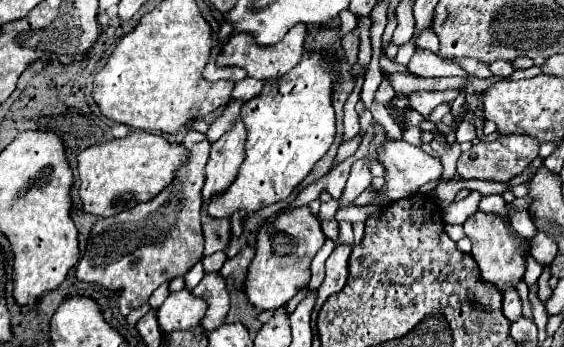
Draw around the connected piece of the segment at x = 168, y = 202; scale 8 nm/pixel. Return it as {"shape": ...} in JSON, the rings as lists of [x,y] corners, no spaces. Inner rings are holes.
{"shape":[[[188,132],[182,144],[190,152],[190,162],[178,172],[176,180],[152,202],[138,204],[112,218],[100,218],[92,226],[86,254],[78,262],[78,280],[98,282],[112,292],[120,290],[120,312],[124,316],[146,304],[150,294],[162,282],[184,276],[202,258],[204,236],[200,226],[200,206],[210,142],[200,132]]]}

